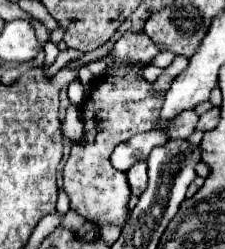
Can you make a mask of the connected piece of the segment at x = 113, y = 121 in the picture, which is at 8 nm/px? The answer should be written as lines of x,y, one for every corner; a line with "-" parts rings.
124,33
122,39
114,45
114,55
118,57
130,57
140,61
138,65
120,67
112,71
108,77
102,77
92,91
86,97
86,103
82,103
82,121
84,121
84,143
76,141
72,145
72,155
64,167
64,191
70,197
70,209
86,217
88,221
96,223
98,227
104,223
114,223
118,227
124,225
128,219
128,199
130,189
126,175
112,169
108,157
116,145
126,141
128,137
136,133
150,131
162,109
162,95
152,95
152,83
144,81
136,73
146,67
146,61
150,61
156,51
156,45
144,35
144,33

